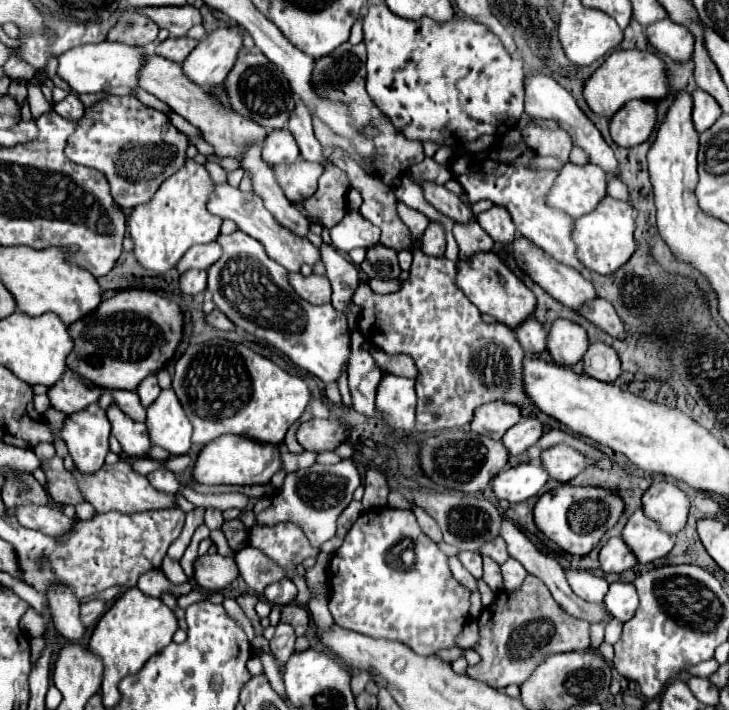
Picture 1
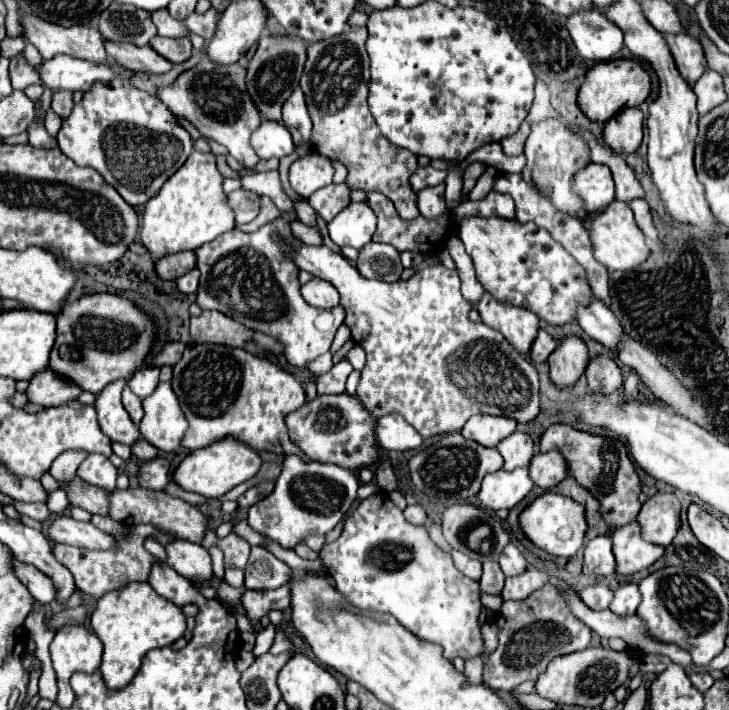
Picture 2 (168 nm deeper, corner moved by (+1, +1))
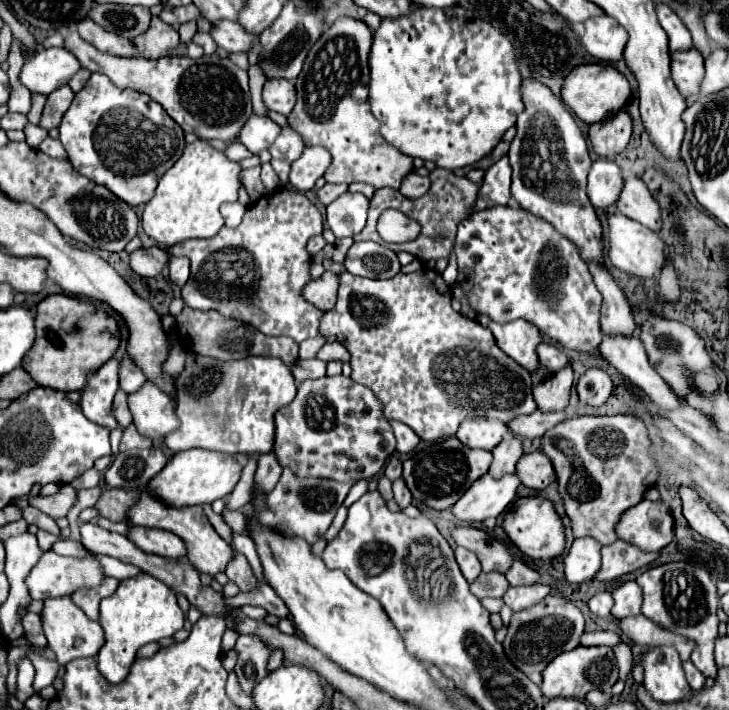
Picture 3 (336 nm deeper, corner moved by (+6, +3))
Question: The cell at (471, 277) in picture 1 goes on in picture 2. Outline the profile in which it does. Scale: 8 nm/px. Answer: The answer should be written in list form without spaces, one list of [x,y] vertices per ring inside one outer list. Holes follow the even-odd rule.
[[[483,294],[477,310],[483,324],[499,330],[517,352],[529,354],[529,348],[539,332],[539,318],[533,312],[501,304],[491,294]]]

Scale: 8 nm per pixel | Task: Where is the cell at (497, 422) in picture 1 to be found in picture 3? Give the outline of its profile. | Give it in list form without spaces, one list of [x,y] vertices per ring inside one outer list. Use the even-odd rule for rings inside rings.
[[[470,418],[464,420],[456,432],[456,438],[464,442],[470,448],[482,448],[492,450],[508,432],[508,426],[500,420],[488,420],[488,418]]]

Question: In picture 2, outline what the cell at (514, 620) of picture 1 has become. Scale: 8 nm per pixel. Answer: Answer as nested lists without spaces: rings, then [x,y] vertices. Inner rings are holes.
[[[551,584],[533,592],[527,600],[505,602],[497,626],[499,646],[483,660],[483,684],[501,692],[511,692],[525,680],[537,680],[553,658],[585,650],[591,642],[589,626],[581,624],[581,620],[569,612],[569,606]]]

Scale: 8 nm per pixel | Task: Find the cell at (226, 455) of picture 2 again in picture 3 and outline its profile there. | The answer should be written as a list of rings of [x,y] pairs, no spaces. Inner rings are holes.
[[[192,448],[186,452],[174,454],[164,470],[152,482],[148,484],[150,494],[164,498],[164,502],[172,502],[172,506],[200,506],[200,504],[212,504],[218,498],[226,498],[236,482],[240,480],[242,466],[232,454],[224,452],[212,452],[212,450],[202,450],[202,448]]]

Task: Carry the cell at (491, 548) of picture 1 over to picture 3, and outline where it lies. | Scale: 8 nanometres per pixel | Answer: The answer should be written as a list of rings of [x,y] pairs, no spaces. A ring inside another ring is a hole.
[[[512,560],[512,566],[508,568],[506,578],[508,578],[510,586],[524,586],[524,584],[532,584],[532,582],[540,580],[538,572],[528,568],[522,560]]]

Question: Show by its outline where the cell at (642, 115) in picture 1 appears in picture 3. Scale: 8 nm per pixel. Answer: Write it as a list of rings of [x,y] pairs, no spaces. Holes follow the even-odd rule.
[[[620,110],[608,116],[606,120],[592,124],[588,138],[598,156],[612,158],[628,146],[630,136],[632,136],[632,118],[626,110]]]

